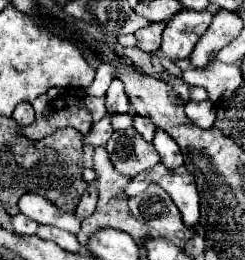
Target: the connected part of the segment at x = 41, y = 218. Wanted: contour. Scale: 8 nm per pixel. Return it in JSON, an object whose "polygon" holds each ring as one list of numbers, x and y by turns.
{"polygon":[[26,193,20,197,18,207,20,207,20,213,24,213,26,217,30,217,32,221,36,221,40,225,54,225,54,227,66,229,74,235,78,235,78,231,80,231,80,219,76,219,74,213,60,211,56,205,52,205,42,195]]}

